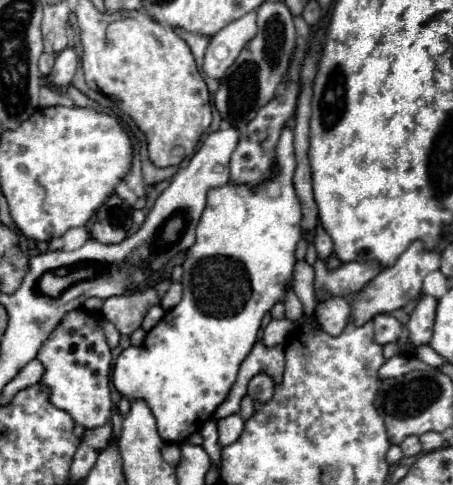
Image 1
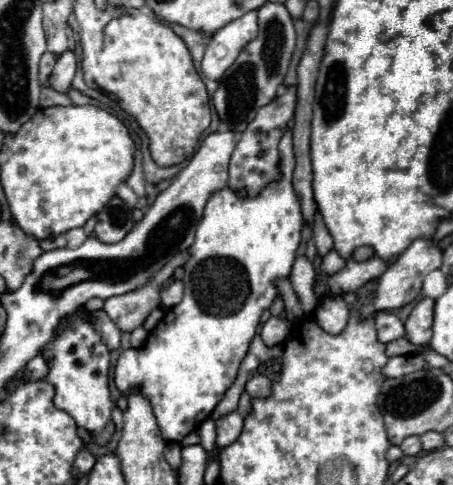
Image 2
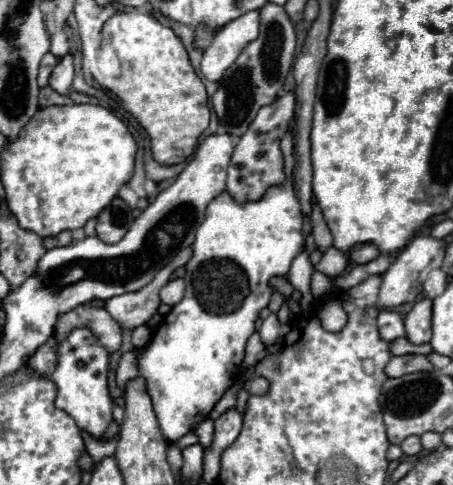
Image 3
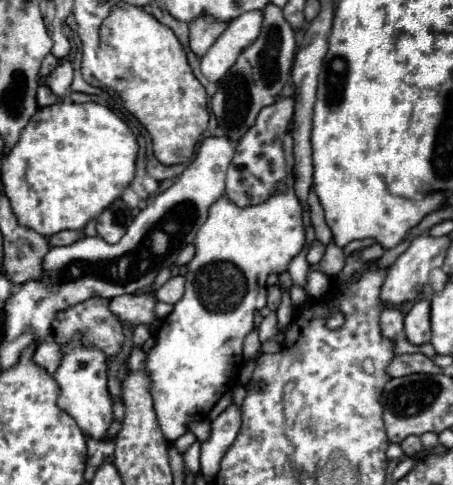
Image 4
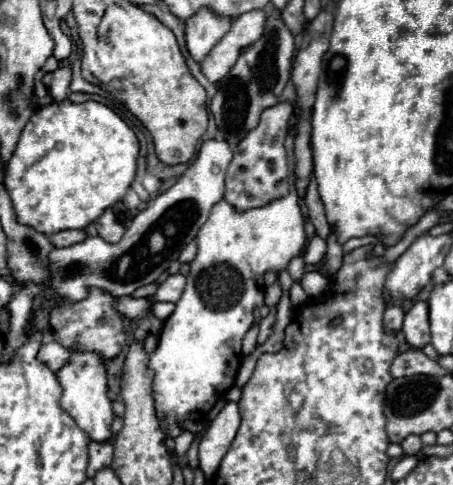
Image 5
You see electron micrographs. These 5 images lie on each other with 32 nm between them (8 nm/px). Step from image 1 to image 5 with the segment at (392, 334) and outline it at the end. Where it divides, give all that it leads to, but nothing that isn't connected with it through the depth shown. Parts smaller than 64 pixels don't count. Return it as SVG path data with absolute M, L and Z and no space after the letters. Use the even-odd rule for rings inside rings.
M388 306L384 312L384 328L388 332L400 332L404 320L404 310L400 306Z

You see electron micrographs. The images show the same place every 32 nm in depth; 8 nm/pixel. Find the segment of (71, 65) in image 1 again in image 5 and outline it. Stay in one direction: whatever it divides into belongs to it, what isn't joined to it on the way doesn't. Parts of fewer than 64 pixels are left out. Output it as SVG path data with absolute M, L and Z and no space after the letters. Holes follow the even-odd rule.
M66 64L60 66L60 68L54 70L54 72L44 74L42 82L44 82L44 86L48 88L48 94L52 96L54 102L62 102L62 100L68 98L68 94L70 94L70 90L68 90L70 78L72 78L70 66L66 66Z

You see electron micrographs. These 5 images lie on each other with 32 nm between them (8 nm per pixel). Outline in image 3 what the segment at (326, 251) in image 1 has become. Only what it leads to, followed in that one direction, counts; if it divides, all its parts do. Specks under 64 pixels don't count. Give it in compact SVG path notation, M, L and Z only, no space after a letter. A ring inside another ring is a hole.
M312 196L312 234L314 234L314 240L316 240L316 246L324 252L326 248L332 246L332 234L324 222L324 216L322 216L322 210L316 202L316 198Z

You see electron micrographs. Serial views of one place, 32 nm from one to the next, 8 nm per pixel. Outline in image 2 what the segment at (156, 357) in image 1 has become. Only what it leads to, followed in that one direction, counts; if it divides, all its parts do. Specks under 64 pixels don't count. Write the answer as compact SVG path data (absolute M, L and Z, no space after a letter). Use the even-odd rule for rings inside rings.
M286 130L282 140L280 140L280 156L282 156L282 178L280 181L272 182L268 186L264 187L258 198L248 198L248 196L242 196L238 198L236 192L232 192L230 188L222 188L220 192L216 192L208 204L206 204L206 210L204 210L204 218L202 222L198 224L196 228L196 240L194 244L190 246L190 258L188 262L184 264L184 298L180 304L176 304L174 308L170 308L162 322L158 324L158 328L154 328L146 340L146 344L142 348L130 348L130 350L124 350L120 354L120 358L117 360L117 364L114 370L114 382L120 392L128 394L132 388L140 386L140 390L144 392L144 396L148 396L150 404L152 404L152 410L154 410L154 416L158 420L158 426L160 426L160 432L164 436L166 442L180 442L186 434L194 432L194 428L198 424L204 422L204 418L210 416L210 412L214 410L214 406L222 400L224 392L232 386L232 382L236 380L236 374L238 374L238 368L248 352L248 344L250 340L254 338L256 330L258 330L258 322L260 322L260 316L266 308L270 308L272 300L278 296L278 290L274 286L274 280L280 280L280 278L288 278L290 276L290 270L292 270L292 264L294 264L294 258L296 258L296 250L302 242L302 224L304 224L304 218L302 218L301 205L296 196L293 184L292 184L292 175L294 172L294 150L292 150L292 132Z

